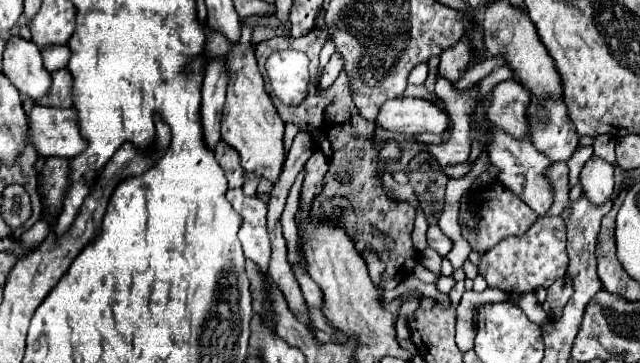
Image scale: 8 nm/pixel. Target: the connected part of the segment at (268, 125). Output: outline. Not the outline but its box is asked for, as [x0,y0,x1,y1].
[205,24,287,182]

